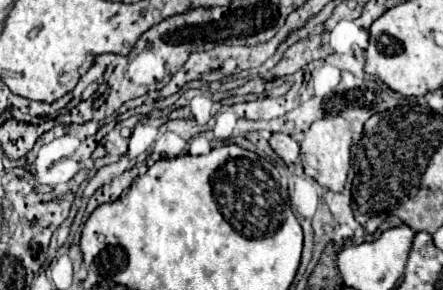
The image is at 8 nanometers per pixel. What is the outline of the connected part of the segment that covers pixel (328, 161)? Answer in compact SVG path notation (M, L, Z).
M328 116L322 120L316 120L308 132L304 134L304 140L300 142L302 152L300 160L304 166L304 172L312 176L320 186L342 192L346 184L346 174L350 170L350 146L352 146L352 128L342 116Z

